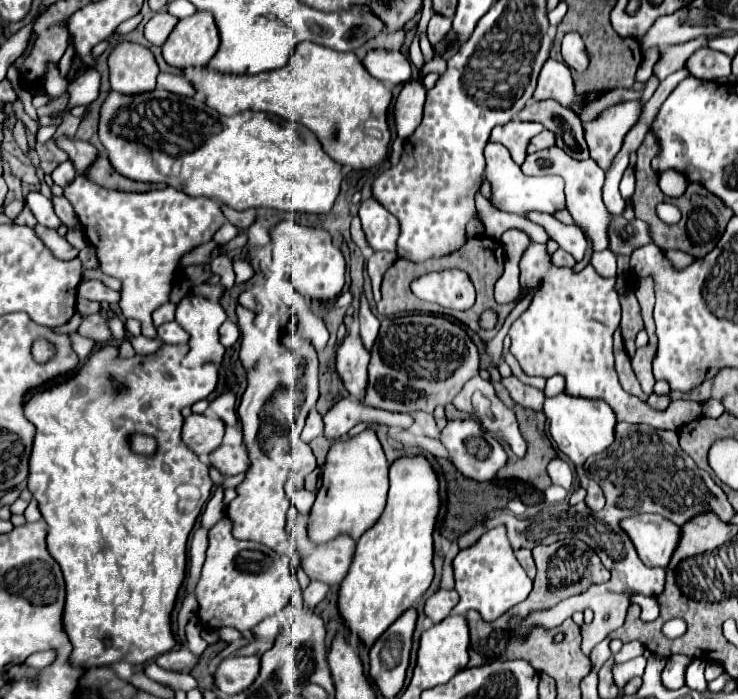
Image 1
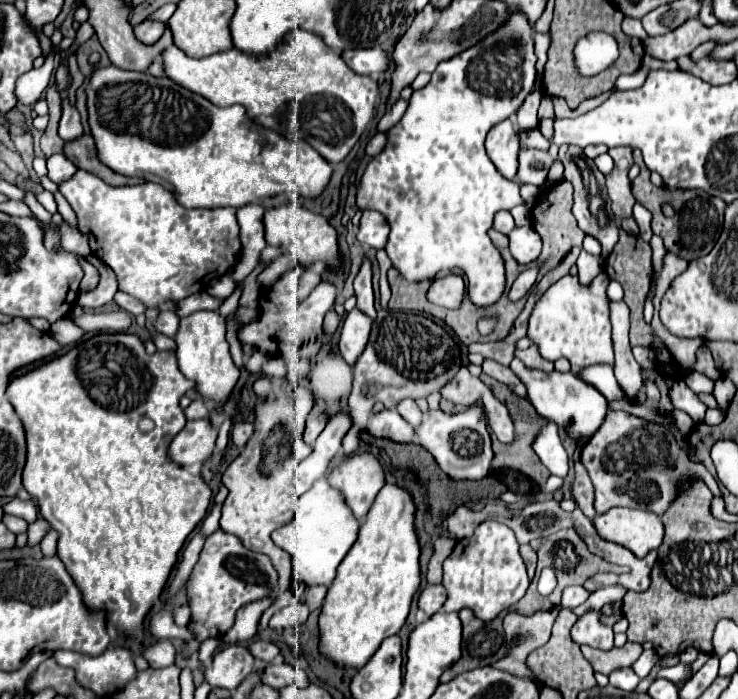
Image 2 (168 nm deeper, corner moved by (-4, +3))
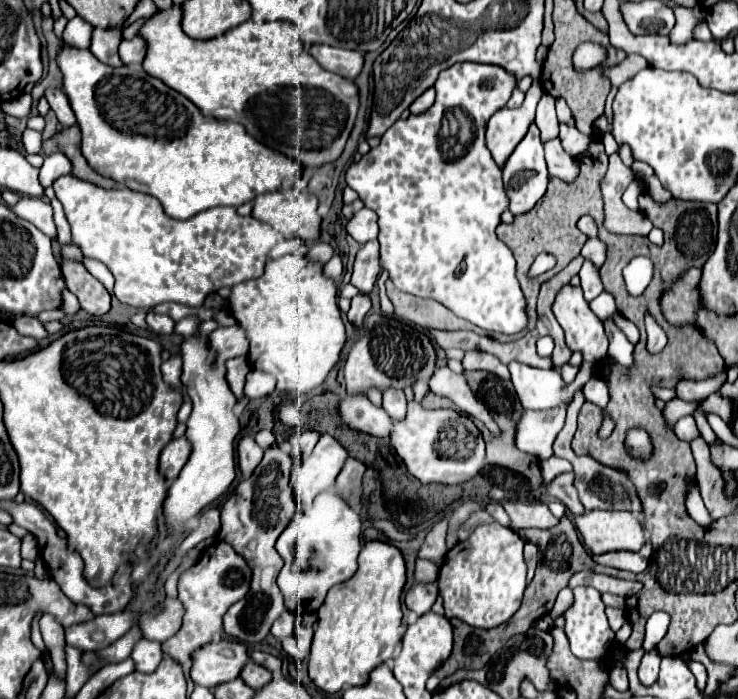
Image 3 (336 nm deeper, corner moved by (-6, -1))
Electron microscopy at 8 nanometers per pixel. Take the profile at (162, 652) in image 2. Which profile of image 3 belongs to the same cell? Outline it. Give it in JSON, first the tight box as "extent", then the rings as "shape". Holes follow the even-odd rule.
{"extent":[130,640,162,672],"shape":[[[142,640],[138,642],[138,646],[134,646],[130,658],[134,660],[134,668],[136,672],[152,672],[160,660],[162,660],[162,650],[160,650],[160,642],[150,642],[150,640]]]}

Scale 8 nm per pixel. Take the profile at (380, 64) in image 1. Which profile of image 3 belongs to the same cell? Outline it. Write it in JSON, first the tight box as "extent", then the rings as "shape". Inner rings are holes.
{"extent":[306,44,364,80],"shape":[[[310,44],[306,50],[318,60],[320,66],[350,80],[354,80],[360,74],[364,64],[362,56],[356,50],[342,50],[342,48],[318,46],[318,44]]]}

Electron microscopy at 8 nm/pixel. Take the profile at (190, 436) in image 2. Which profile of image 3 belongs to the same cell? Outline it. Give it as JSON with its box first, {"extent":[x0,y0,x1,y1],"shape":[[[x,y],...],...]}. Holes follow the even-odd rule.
{"extent":[158,436,190,482],"shape":[[[184,436],[168,442],[168,446],[162,450],[160,462],[158,462],[160,474],[164,476],[166,482],[174,482],[174,478],[178,478],[188,456],[190,456],[190,442]]]}

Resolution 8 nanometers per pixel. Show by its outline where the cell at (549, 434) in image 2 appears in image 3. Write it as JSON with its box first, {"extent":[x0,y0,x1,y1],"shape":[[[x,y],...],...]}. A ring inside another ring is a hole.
{"extent":[516,406,566,460],"shape":[[[566,406],[554,410],[524,410],[516,430],[516,446],[540,460],[550,458],[556,434],[562,430],[566,418]]]}

